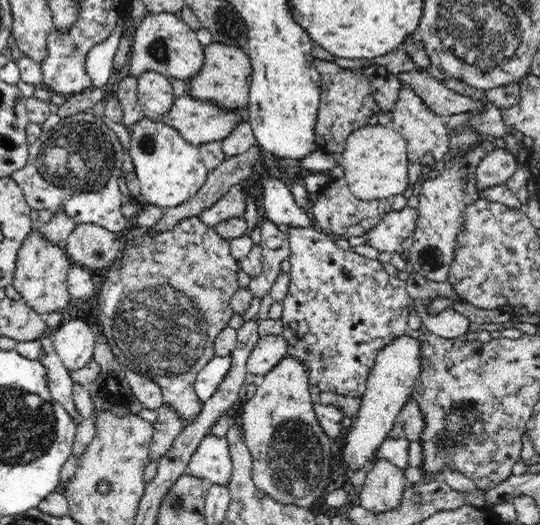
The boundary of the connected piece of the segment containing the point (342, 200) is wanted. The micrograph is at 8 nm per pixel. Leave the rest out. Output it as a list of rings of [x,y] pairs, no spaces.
[[[336,179],[322,190],[316,202],[312,202],[310,217],[316,228],[333,237],[346,236],[348,228],[354,225],[362,226],[368,233],[368,230],[378,226],[378,222],[392,211],[392,203],[391,198],[362,202],[351,193],[345,179]]]

